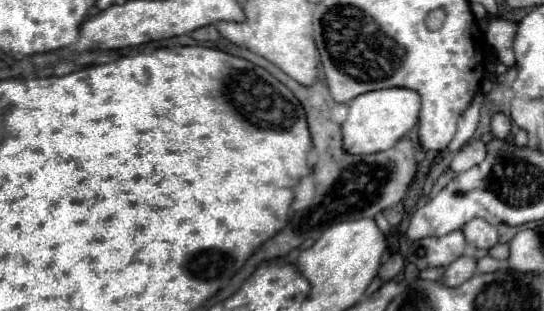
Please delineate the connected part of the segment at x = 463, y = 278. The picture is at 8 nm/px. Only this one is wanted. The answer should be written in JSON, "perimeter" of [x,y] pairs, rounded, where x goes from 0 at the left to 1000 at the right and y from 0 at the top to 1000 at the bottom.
{"perimeter":[[[847,823],[847,830],[840,830],[818,868],[818,881],[811,894],[811,913],[814,920],[847,920],[851,907],[858,907],[873,881],[873,868],[877,868],[873,849],[877,849],[877,836],[869,823]]]}

